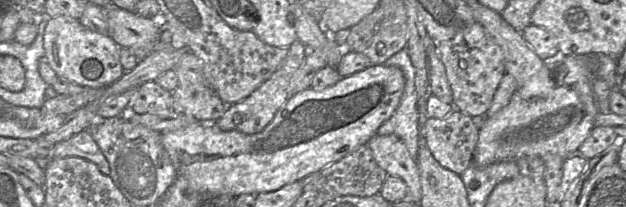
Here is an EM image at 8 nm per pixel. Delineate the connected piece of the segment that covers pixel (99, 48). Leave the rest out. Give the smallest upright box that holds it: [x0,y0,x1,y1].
[43,16,124,88]

